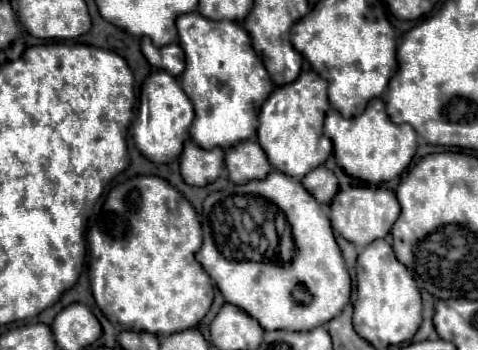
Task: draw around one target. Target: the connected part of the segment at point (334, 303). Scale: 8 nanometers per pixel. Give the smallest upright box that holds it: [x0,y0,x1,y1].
[195,171,351,331]

